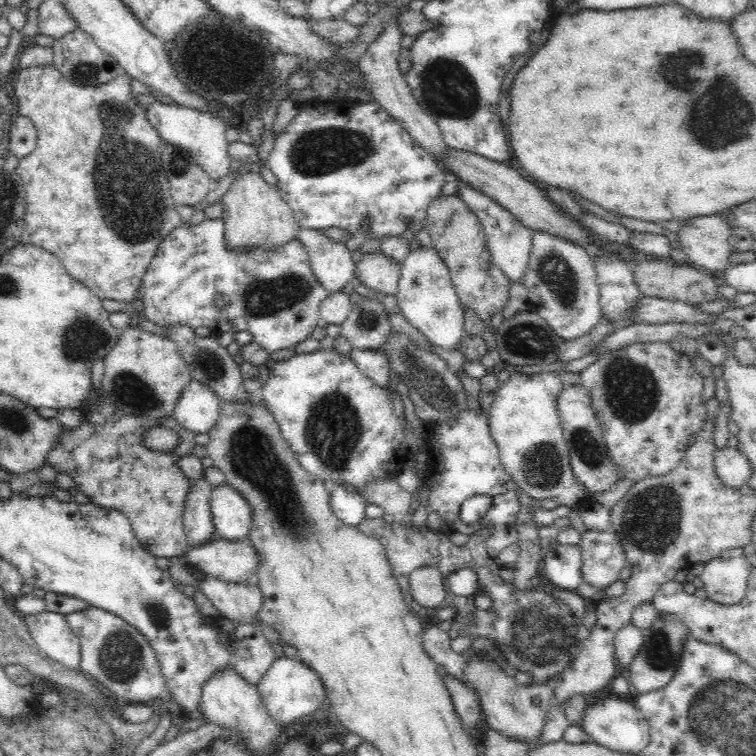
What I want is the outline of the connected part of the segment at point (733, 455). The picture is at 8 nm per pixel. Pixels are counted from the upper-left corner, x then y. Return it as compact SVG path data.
M715 449L714 465L721 482L732 488L748 485L752 476L752 465L748 457L738 449Z

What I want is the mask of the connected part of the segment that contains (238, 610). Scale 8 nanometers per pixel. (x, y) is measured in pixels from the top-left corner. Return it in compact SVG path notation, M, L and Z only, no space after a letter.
M207 575L196 581L195 588L219 611L220 617L229 617L237 624L249 622L259 626L256 614L262 606L262 593L256 582L234 583Z

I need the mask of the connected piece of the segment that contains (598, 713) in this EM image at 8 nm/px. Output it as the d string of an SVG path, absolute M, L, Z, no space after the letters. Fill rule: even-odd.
M613 694L604 695L594 702L589 702L581 727L590 737L591 742L624 754L638 755L651 742L648 722L644 720L640 710L626 698Z

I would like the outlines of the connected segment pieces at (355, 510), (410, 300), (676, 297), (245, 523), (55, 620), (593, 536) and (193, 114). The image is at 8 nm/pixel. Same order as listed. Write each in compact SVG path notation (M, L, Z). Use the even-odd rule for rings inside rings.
M329 484L328 503L330 511L342 521L342 523L356 527L364 518L364 500L358 490L353 490L344 484Z
M418 248L401 264L397 301L402 317L414 326L432 345L453 351L465 335L464 310L460 307L454 283L446 264L432 248Z
M654 259L637 262L633 265L634 278L644 297L658 297L666 300L680 301L689 305L714 302L719 290L711 275L689 264L678 264L672 260Z
M228 483L213 487L210 502L216 537L246 541L252 526L249 502Z
M42 611L35 615L24 617L24 622L32 635L36 646L52 661L58 662L61 666L79 670L81 662L81 640L77 630L74 630L67 622L65 614L54 611Z
M588 528L581 534L579 542L584 582L608 593L612 582L618 580L620 570L626 566L627 558L614 530Z
M160 101L148 104L146 112L147 119L152 126L156 127L164 144L173 144L188 150L213 182L222 181L230 173L230 161L232 158L228 152L229 143L224 136L224 131L228 126L220 117L174 103L164 104Z

